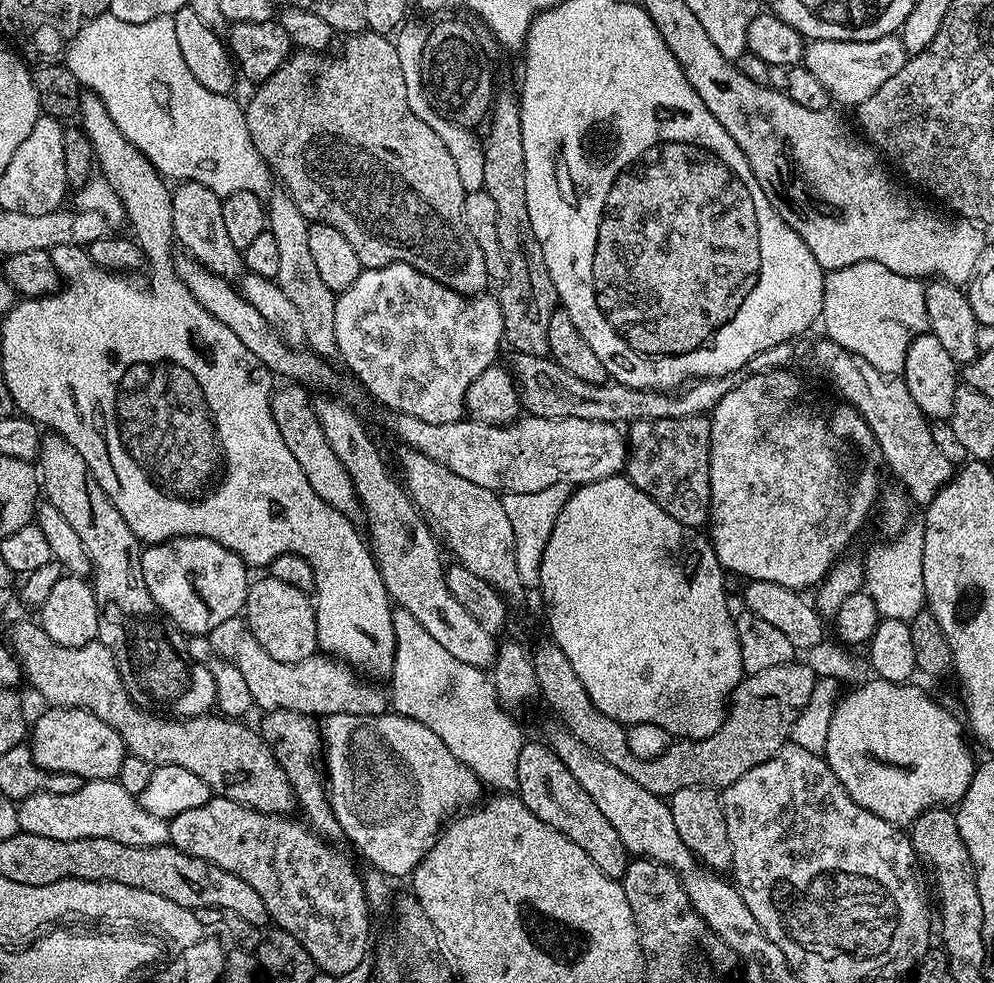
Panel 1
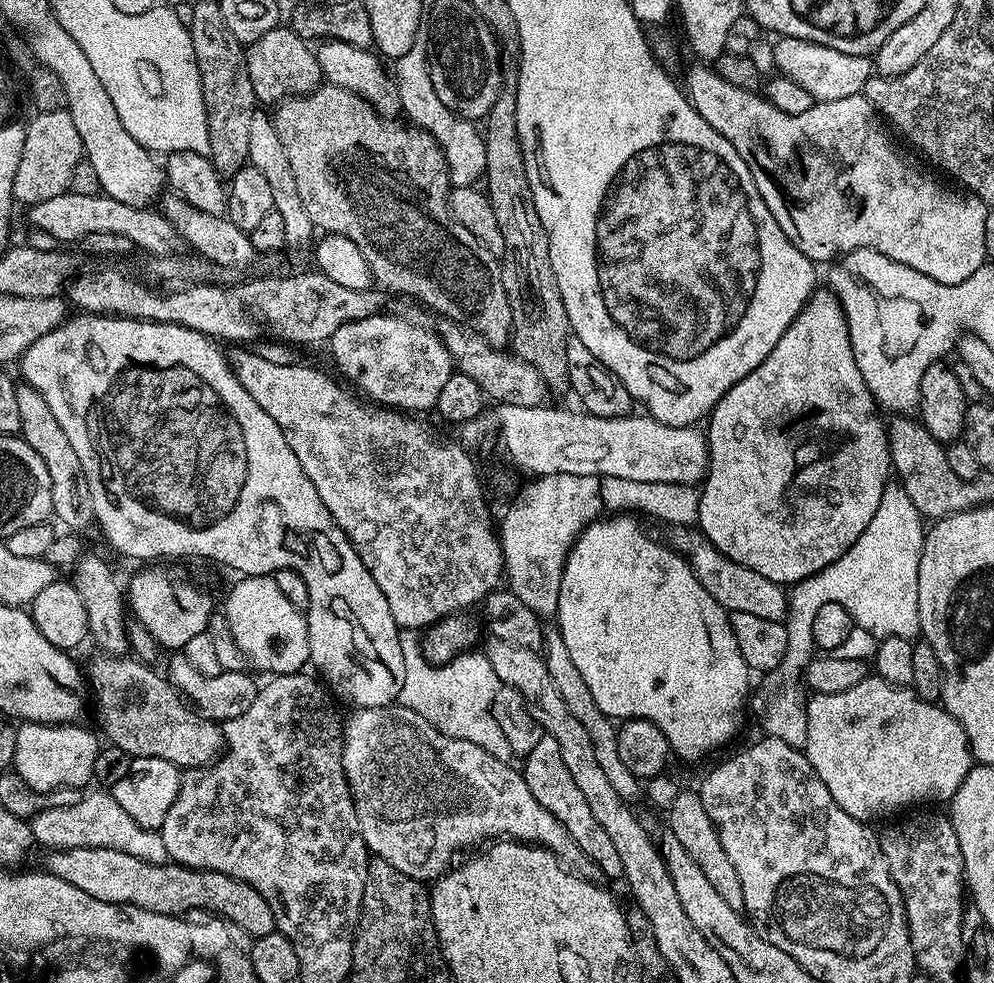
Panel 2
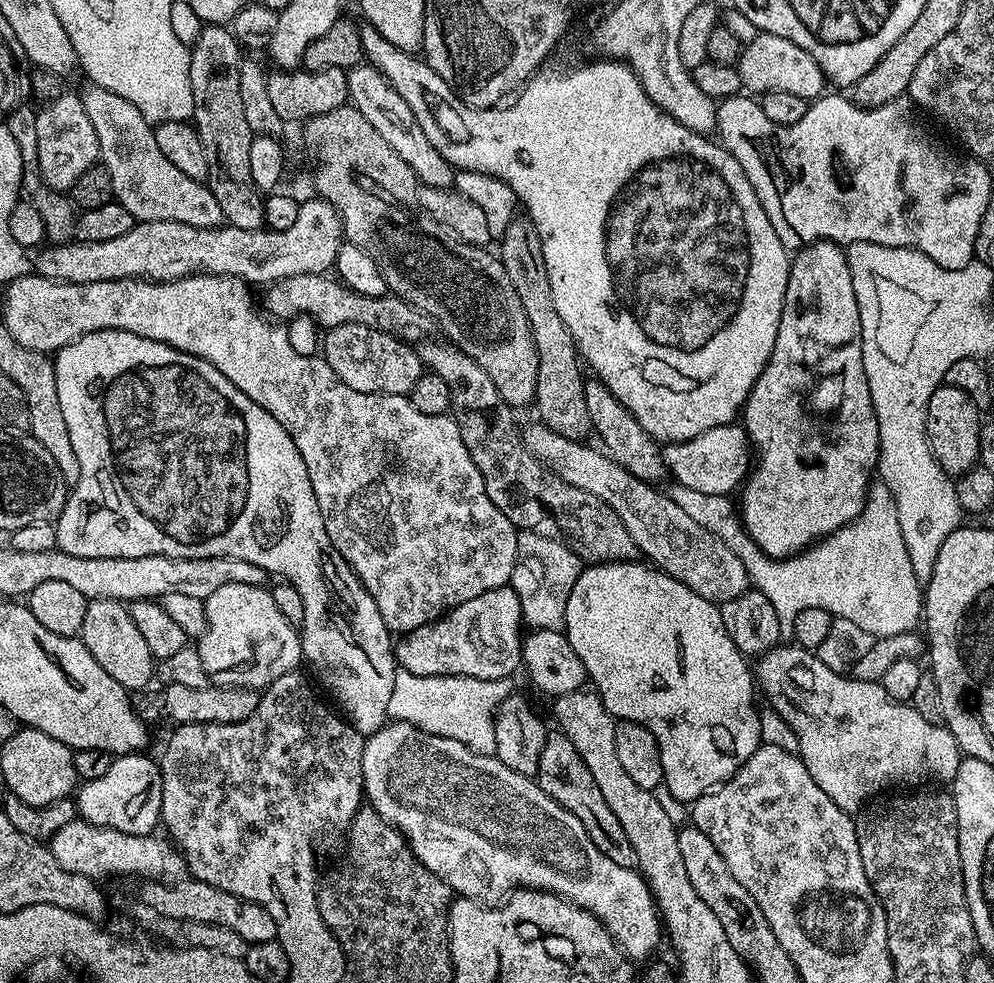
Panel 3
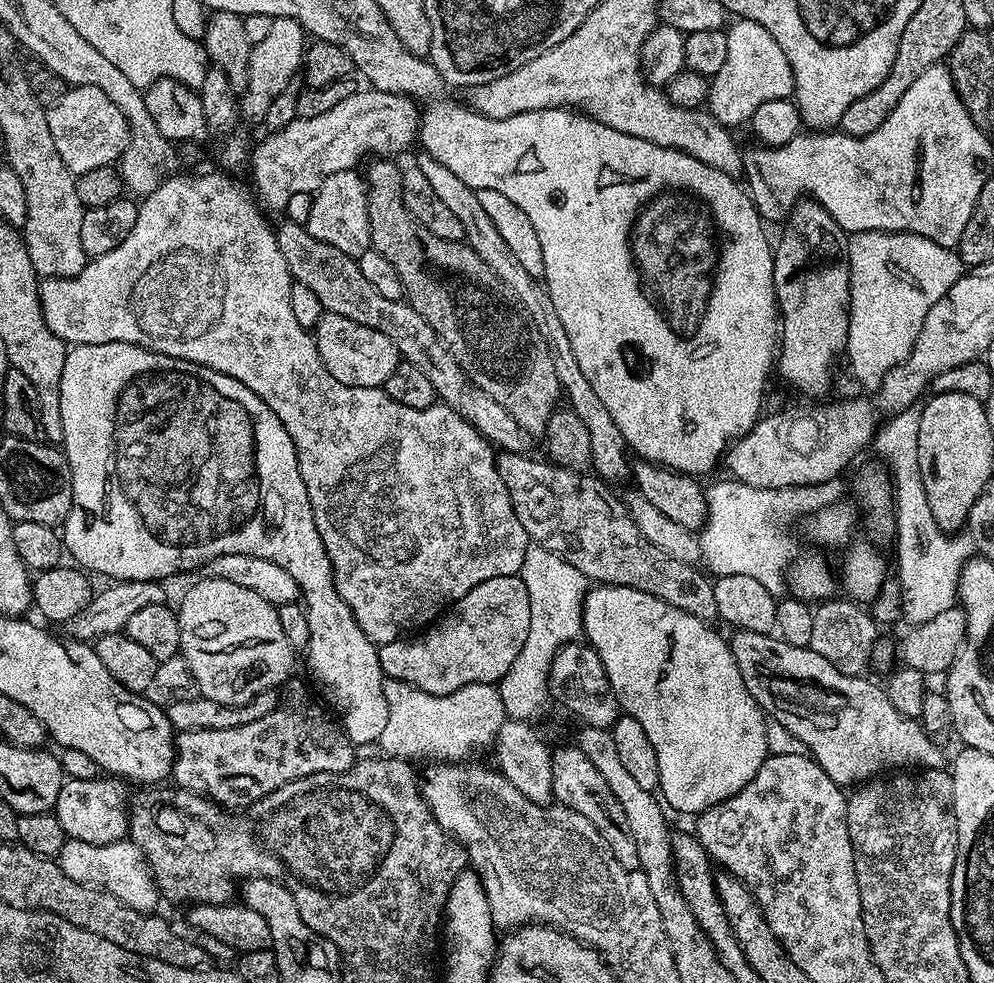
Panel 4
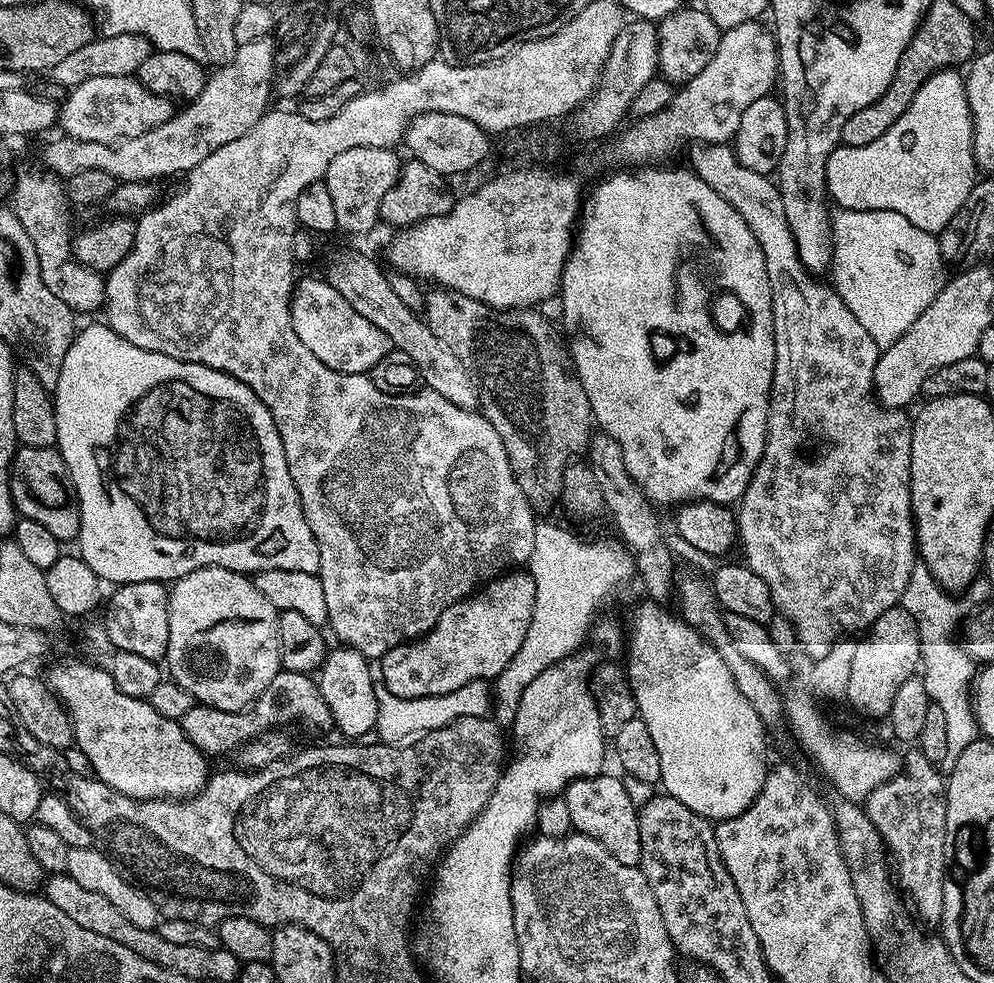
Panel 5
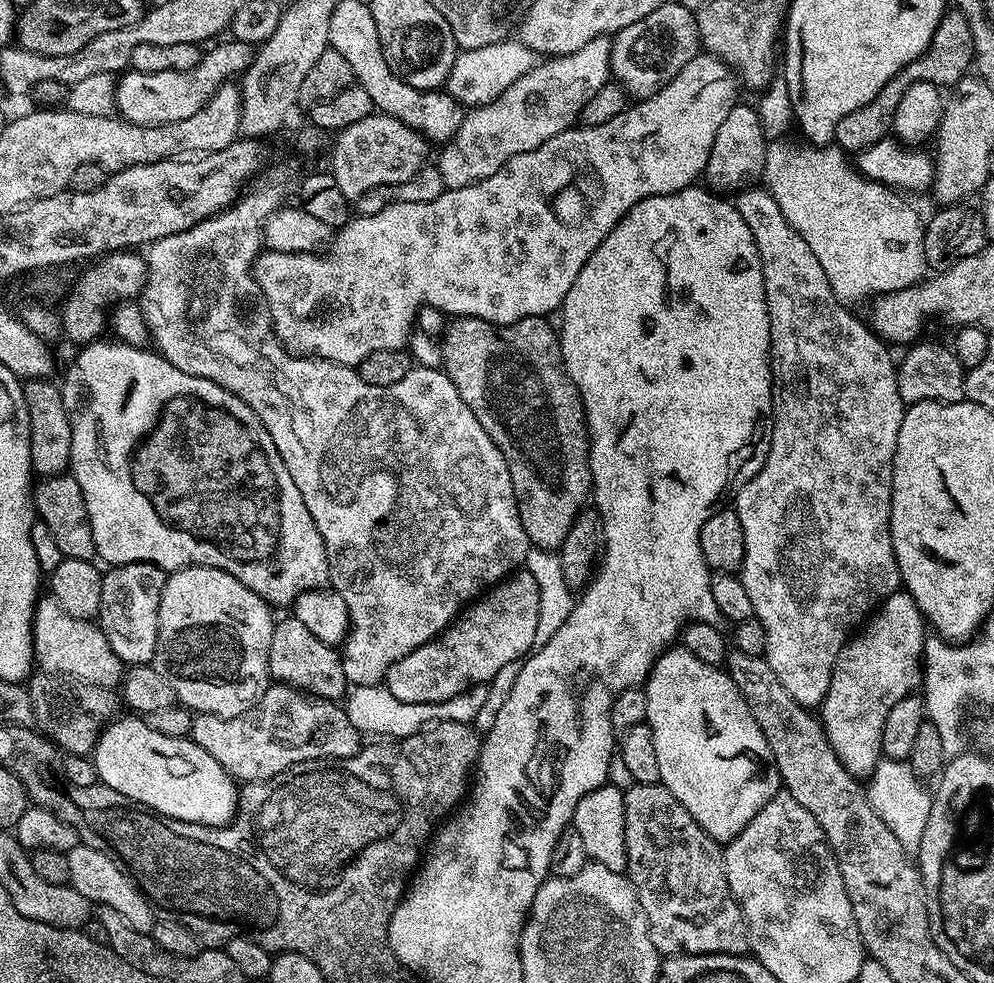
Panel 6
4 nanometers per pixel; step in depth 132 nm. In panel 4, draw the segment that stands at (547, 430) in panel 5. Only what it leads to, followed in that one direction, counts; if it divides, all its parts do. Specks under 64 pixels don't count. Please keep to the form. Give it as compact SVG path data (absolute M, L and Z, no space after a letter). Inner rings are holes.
M376 158L371 163L366 171L366 183L368 213L372 223L372 248L382 254L382 258L386 258L394 270L398 270L398 278L402 278L404 287L404 300L411 308L418 310L426 322L430 322L432 329L452 351L452 357L463 366L471 383L476 384L479 391L490 394L490 398L494 398L494 402L498 402L498 406L502 406L502 410L506 410L510 418L514 418L514 422L518 422L518 426L530 434L543 433L544 425L561 403L562 389L558 373L554 370L554 358L550 358L550 350L542 334L538 334L528 311L494 274L494 270L486 266L482 258L478 258L468 243L438 238L438 234L426 230L426 226L413 218L404 205L404 173L401 165L396 165L395 159Z

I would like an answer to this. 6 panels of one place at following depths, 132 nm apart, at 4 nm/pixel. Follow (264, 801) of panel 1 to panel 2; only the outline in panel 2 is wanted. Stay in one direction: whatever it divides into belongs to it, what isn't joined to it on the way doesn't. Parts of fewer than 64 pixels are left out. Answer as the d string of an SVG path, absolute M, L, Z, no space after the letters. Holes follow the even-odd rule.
M96 654L88 668L86 664L86 684L90 689L91 699L92 696L96 699L96 720L100 723L99 731L103 739L111 747L126 750L128 756L166 758L166 762L174 762L177 768L187 770L203 768L213 763L225 747L221 725L197 712L161 673L159 676L145 661L137 660L131 655Z

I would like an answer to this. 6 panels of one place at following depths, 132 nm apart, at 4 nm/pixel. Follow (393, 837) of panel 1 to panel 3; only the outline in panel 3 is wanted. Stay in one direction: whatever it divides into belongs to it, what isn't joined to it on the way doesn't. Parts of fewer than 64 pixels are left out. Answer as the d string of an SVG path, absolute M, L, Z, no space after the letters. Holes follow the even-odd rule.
M398 720L385 724L374 735L365 739L364 753L362 754L362 778L364 779L364 794L367 803L382 819L393 824L399 832L404 833L404 839L412 847L412 852L418 858L418 862L422 862L422 866L426 866L426 870L430 870L435 876L442 878L442 882L446 882L453 893L492 906L501 899L500 892L511 894L522 888L538 888L542 892L553 892L555 896L577 904L580 908L585 908L590 915L598 917L602 926L624 949L625 956L633 962L644 959L647 961L653 955L651 952L659 946L660 936L662 940L662 916L658 911L656 899L652 896L651 889L648 888L648 881L644 879L643 875L636 868L618 866L618 862L606 858L606 854L602 854L602 850L598 850L598 846L594 846L590 834L586 834L586 826L582 826L582 822L578 822L578 818L574 818L574 814L570 814L570 810L558 806L558 802L549 798L533 777L523 776L510 770L510 766L497 760L495 755L483 756L462 746L462 742L454 742L454 738L435 736L418 726Z

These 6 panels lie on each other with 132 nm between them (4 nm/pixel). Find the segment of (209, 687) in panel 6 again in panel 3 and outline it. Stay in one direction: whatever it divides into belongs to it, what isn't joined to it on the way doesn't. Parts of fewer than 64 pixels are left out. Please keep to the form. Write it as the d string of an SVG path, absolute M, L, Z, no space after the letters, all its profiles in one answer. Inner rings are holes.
M222 586L204 601L204 609L208 631L199 641L198 651L213 685L263 690L301 663L301 633L297 625L286 622L267 587Z

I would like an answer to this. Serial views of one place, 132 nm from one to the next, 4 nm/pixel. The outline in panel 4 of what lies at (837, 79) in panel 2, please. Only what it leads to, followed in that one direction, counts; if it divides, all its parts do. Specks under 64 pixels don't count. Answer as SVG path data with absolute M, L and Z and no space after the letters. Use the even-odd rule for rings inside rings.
M740 18L735 23L726 32L726 62L722 62L714 77L715 99L717 96L720 100L748 100L749 113L764 102L789 99L796 91L796 79L786 54L782 54L782 46L758 22Z

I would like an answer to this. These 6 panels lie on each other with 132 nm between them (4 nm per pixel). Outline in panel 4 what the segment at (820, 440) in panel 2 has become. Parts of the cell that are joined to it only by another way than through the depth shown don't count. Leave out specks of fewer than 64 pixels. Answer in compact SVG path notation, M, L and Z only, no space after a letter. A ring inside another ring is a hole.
M811 198L796 201L787 220L783 221L784 233L780 245L772 254L774 290L778 309L778 328L782 335L778 340L778 372L796 392L804 396L824 398L832 388L832 363L841 359L848 342L848 311L850 310L850 270L848 269L849 237L834 222L822 205Z

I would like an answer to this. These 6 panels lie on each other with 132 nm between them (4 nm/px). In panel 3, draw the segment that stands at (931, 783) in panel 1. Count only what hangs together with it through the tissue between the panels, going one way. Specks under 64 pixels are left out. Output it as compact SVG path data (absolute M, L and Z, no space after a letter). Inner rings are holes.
M799 646L771 648L755 661L754 680L762 696L764 691L768 699L765 700L767 707L782 714L794 730L800 747L798 755L806 770L810 770L810 778L814 778L814 782L818 782L829 796L830 802L844 812L859 813L869 801L883 793L880 791L891 780L896 784L924 786L927 780L951 782L958 774L962 753L948 727L926 722L911 703L890 698L879 682L862 682L835 672L819 660L815 651Z

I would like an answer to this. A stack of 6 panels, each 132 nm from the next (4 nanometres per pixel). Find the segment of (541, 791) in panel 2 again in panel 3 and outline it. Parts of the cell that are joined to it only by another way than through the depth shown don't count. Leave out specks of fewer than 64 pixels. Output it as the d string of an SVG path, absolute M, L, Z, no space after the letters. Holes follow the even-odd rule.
M549 731L546 742L542 746L542 754L538 757L538 770L534 779L549 798L558 802L558 806L570 810L570 814L574 814L574 818L578 818L578 822L586 826L586 834L590 834L594 846L598 846L598 850L602 850L606 858L618 862L618 866L637 867L634 846L630 846L630 838L626 830L622 830L622 822L618 822L614 810L610 810L606 798L602 798L602 790L598 790L598 782L594 782L594 774L586 770L586 762L582 762L582 754L574 750L574 742L570 742L570 738L566 738L563 732Z

